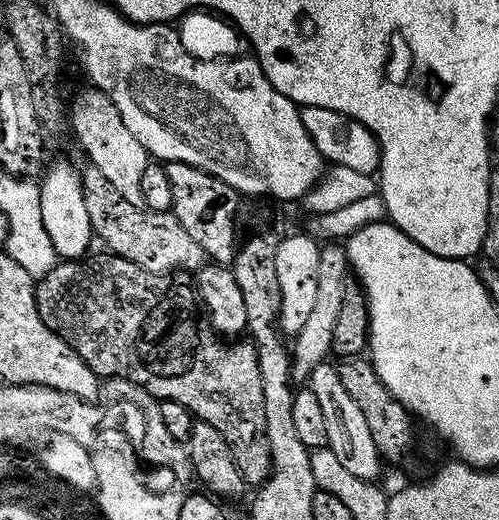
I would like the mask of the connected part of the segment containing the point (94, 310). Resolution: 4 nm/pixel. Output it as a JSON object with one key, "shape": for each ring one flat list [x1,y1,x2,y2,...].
{"shape":[[110,251,98,252,92,252,90,255,84,256,82,260,60,260,47,274,34,282,35,306,45,327,49,327,49,331,57,334,95,372,96,377,100,379,115,376,124,377,125,380,140,385,149,396,155,397,154,399,181,403,181,407,189,410,192,418,217,427,217,431,221,431,221,435,225,435,225,443,229,443,229,451,233,451,233,459,239,470,243,472,244,482,251,487,262,485,271,473,271,452,269,451,267,420,265,419,265,391,261,391,261,367,257,367,257,351,254,343,250,339,235,339,228,343,220,334,216,333,210,321,207,320,206,312,194,284,188,278,187,281,183,278,186,276,172,275,171,273,150,273,137,267,137,263,124,257,116,257]]}

